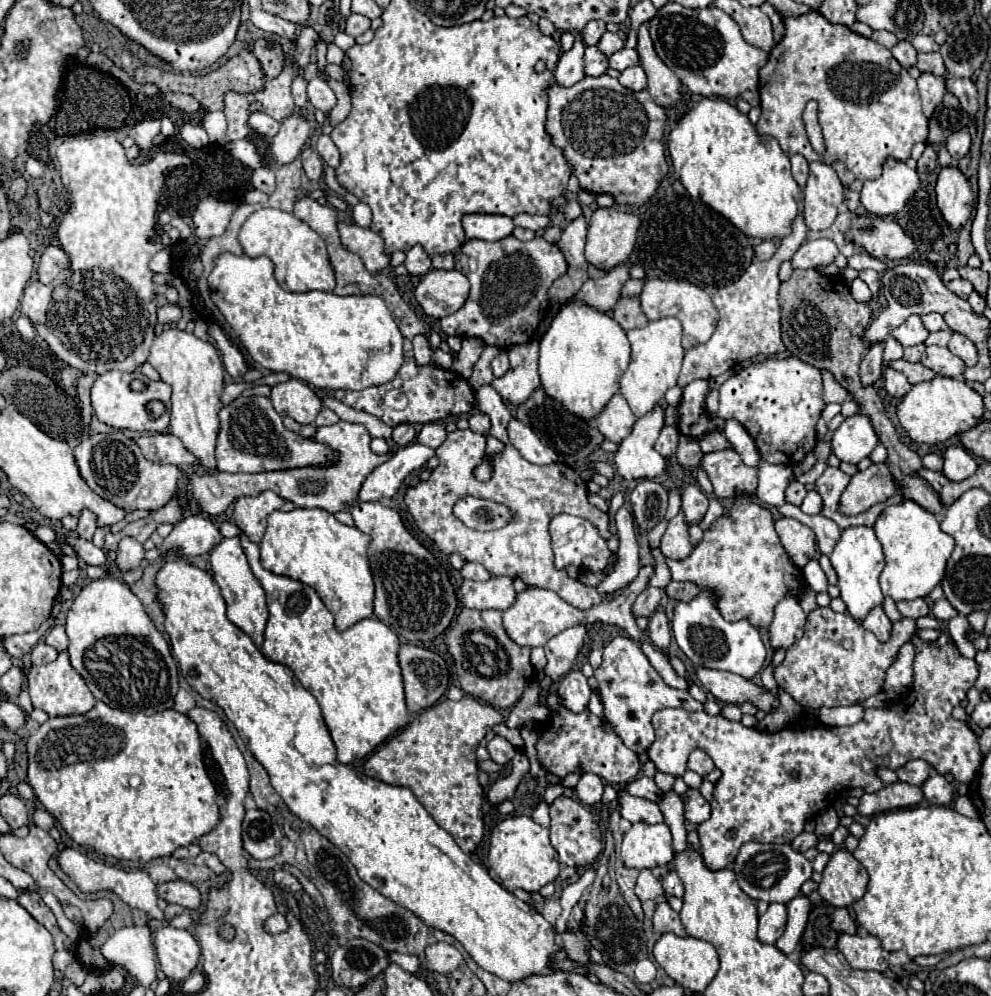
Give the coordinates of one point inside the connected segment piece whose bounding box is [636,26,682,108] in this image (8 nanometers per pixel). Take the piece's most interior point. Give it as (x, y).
(663, 85)

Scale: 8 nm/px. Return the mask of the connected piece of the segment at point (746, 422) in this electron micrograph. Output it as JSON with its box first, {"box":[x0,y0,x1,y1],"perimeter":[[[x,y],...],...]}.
{"box":[720,358,824,464],"perimeter":[[[766,358],[720,386],[720,416],[738,420],[756,440],[762,458],[772,464],[798,464],[816,444],[816,422],[824,410],[820,370],[790,358]]]}

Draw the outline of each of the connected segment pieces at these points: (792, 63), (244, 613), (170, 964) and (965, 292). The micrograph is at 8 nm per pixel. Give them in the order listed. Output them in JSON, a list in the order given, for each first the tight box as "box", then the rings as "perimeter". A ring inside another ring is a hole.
[{"box":[756,10,928,180],"perimeter":[[[808,10],[802,16],[784,18],[784,38],[774,46],[766,66],[760,70],[760,120],[756,124],[756,132],[760,136],[772,136],[780,142],[784,154],[802,154],[808,162],[820,160],[824,164],[834,164],[836,160],[846,166],[858,180],[874,180],[882,174],[882,164],[888,158],[906,162],[910,158],[910,150],[918,142],[926,142],[928,136],[928,120],[922,114],[916,80],[908,74],[906,68],[898,64],[888,48],[874,42],[872,38],[864,38],[848,26],[830,24],[816,10]],[[808,100],[818,102],[818,120],[824,134],[826,154],[816,154],[806,138],[806,130],[802,124],[802,110]]]},{"box":[210,536,268,648],"perimeter":[[[240,536],[222,538],[222,542],[210,554],[210,564],[212,564],[214,582],[220,586],[222,596],[226,600],[230,622],[236,624],[240,630],[244,630],[252,638],[252,642],[260,648],[264,642],[264,626],[268,620],[266,596],[264,596],[262,584],[258,582],[258,578],[250,570],[250,564],[248,564],[246,554],[244,554],[242,544],[240,544]]]},{"box":[154,926,200,980],"perimeter":[[[162,926],[154,932],[156,956],[168,980],[184,980],[192,974],[200,960],[200,946],[188,930]]]},{"box":[946,278,974,298],"perimeter":[[[958,278],[958,280],[952,280],[952,282],[948,282],[946,286],[948,286],[948,290],[952,290],[954,294],[958,294],[960,298],[968,298],[968,296],[970,296],[970,292],[974,290],[974,288],[970,286],[970,282],[966,282],[964,278]]]}]

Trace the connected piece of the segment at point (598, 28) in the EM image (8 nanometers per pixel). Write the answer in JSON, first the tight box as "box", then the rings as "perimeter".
{"box":[582,20,606,46],"perimeter":[[[592,20],[582,28],[582,40],[584,40],[586,46],[596,46],[604,32],[606,32],[606,22]]]}

